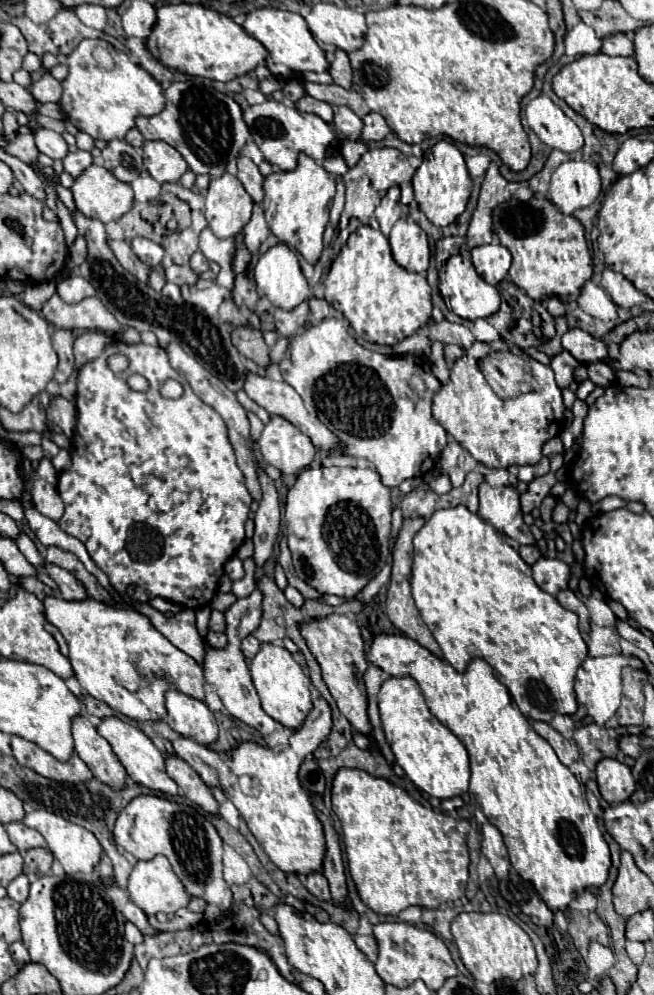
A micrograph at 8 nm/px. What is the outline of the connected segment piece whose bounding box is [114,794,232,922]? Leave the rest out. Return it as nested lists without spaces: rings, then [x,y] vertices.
[[[140,794],[128,802],[114,826],[114,842],[138,860],[164,854],[176,876],[184,882],[188,894],[208,902],[206,920],[222,922],[232,906],[232,892],[222,878],[222,838],[216,828],[194,806],[180,804],[154,794]]]

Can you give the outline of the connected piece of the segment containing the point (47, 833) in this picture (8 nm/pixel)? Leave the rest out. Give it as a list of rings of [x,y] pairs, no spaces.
[[[39,808],[30,812],[30,814],[26,814],[24,824],[34,828],[34,830],[38,830],[44,836],[50,852],[64,866],[64,870],[68,874],[78,874],[78,872],[80,874],[92,874],[94,868],[98,866],[100,856],[102,856],[102,846],[96,840],[96,836],[90,830],[86,830],[84,826],[78,826],[78,824],[74,824],[70,820],[64,820],[62,816],[58,816],[58,814],[54,814],[54,812],[44,808]]]

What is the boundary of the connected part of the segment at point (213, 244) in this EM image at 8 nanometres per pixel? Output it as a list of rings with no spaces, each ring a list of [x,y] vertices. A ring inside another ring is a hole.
[[[204,228],[202,234],[200,234],[200,250],[202,254],[220,264],[220,274],[216,278],[218,284],[222,284],[224,288],[232,288],[232,268],[230,268],[230,260],[232,260],[232,238],[226,238],[226,240],[220,240],[212,234],[212,230]]]

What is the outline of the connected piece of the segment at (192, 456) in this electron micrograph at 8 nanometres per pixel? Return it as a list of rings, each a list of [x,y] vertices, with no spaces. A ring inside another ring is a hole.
[[[114,340],[96,360],[80,368],[72,450],[72,466],[58,476],[58,492],[66,506],[58,524],[86,546],[90,558],[110,578],[114,590],[124,594],[128,584],[136,584],[132,598],[140,604],[160,596],[192,610],[208,606],[214,592],[218,592],[224,562],[244,540],[244,522],[250,514],[252,496],[236,466],[224,420],[172,370],[164,348]],[[116,352],[128,356],[130,366],[126,372],[114,374],[106,366],[106,358]],[[132,374],[148,380],[146,392],[136,392],[128,386],[128,376]],[[168,378],[184,386],[184,394],[178,400],[160,396],[160,386]]]

